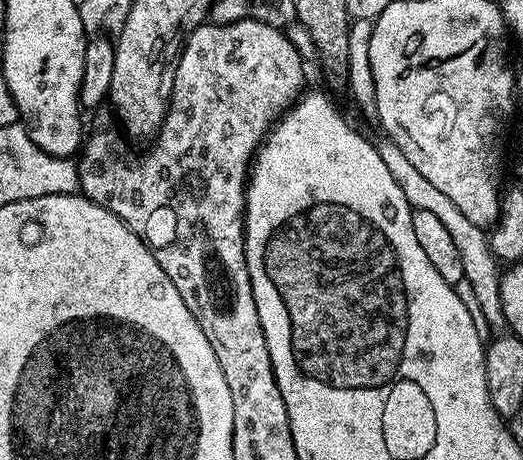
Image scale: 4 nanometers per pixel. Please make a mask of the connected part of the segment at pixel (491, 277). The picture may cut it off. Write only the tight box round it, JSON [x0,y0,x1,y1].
[376,139,507,331]

